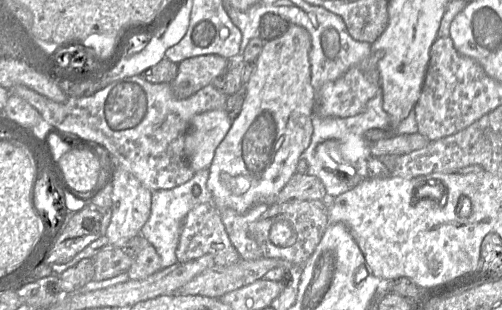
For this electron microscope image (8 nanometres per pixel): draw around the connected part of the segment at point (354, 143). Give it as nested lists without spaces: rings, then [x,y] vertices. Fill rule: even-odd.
[[[381,89],[368,101],[365,109],[355,116],[325,118],[313,113],[312,123],[313,134],[302,158],[307,162],[307,174],[317,177],[323,183],[328,199],[334,199],[369,178],[367,162],[371,152],[370,142],[365,139],[365,133],[370,129],[390,129],[390,117],[383,109]],[[323,154],[327,155],[328,163],[336,167],[337,174],[325,168]],[[346,173],[345,177],[340,176]]]

